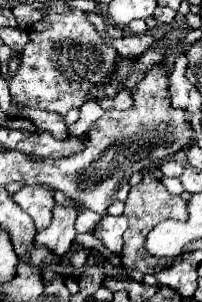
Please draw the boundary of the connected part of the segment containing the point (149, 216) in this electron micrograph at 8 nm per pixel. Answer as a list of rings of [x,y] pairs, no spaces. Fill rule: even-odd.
[[[142,172],[142,182],[130,188],[130,194],[126,198],[126,208],[124,214],[128,216],[130,224],[128,230],[124,232],[124,248],[122,248],[122,264],[126,268],[136,268],[144,274],[154,274],[166,266],[170,266],[174,260],[158,260],[154,256],[150,256],[144,248],[144,240],[150,228],[154,228],[154,224],[166,220],[166,218],[178,218],[178,220],[186,220],[186,202],[174,194],[170,194],[164,184],[154,178],[150,172]]]

